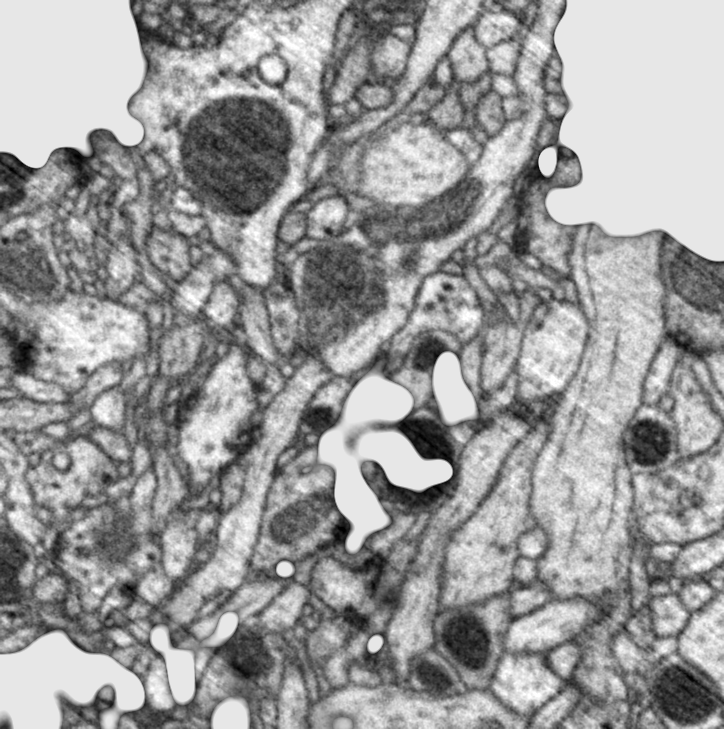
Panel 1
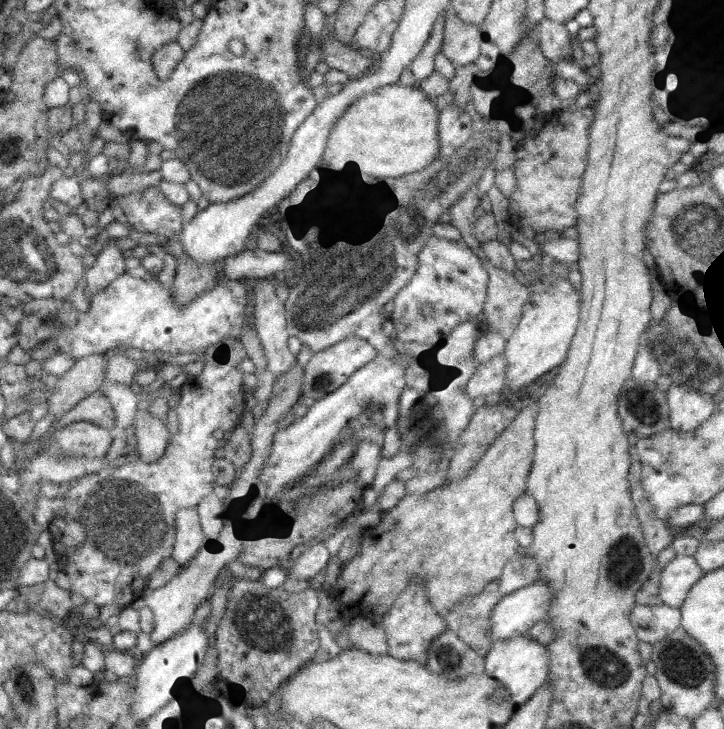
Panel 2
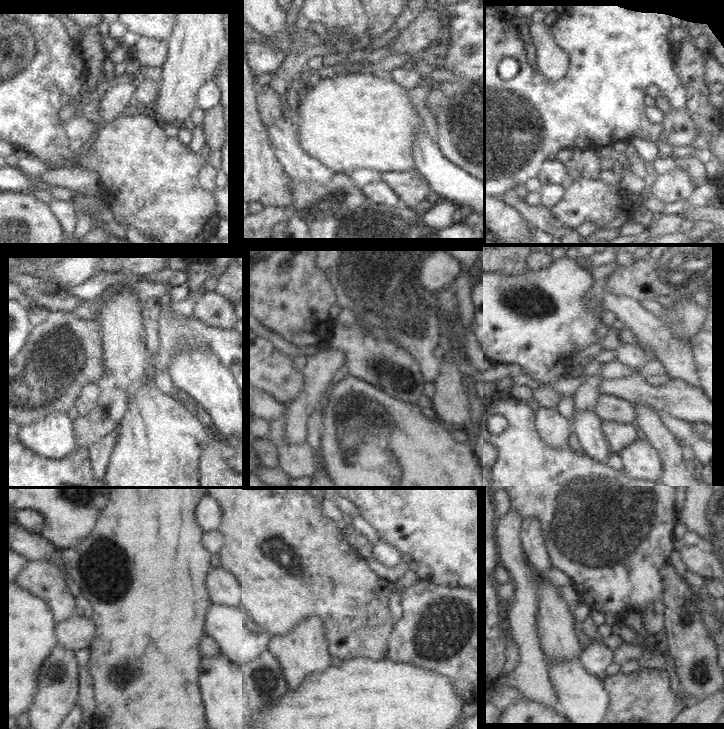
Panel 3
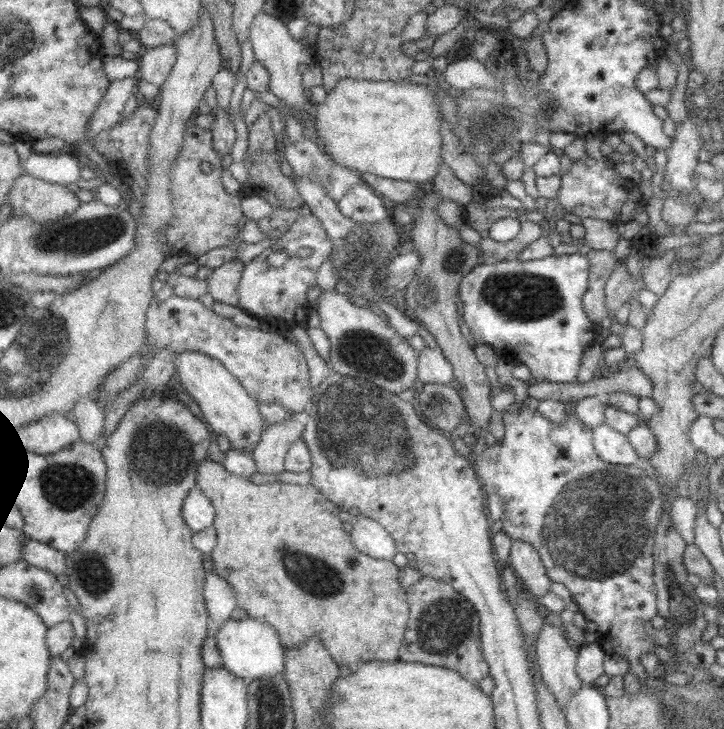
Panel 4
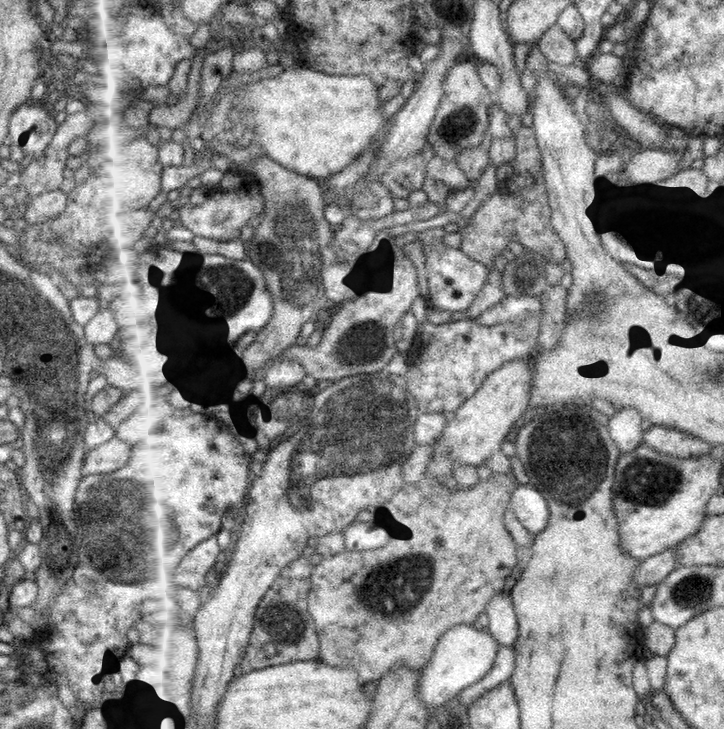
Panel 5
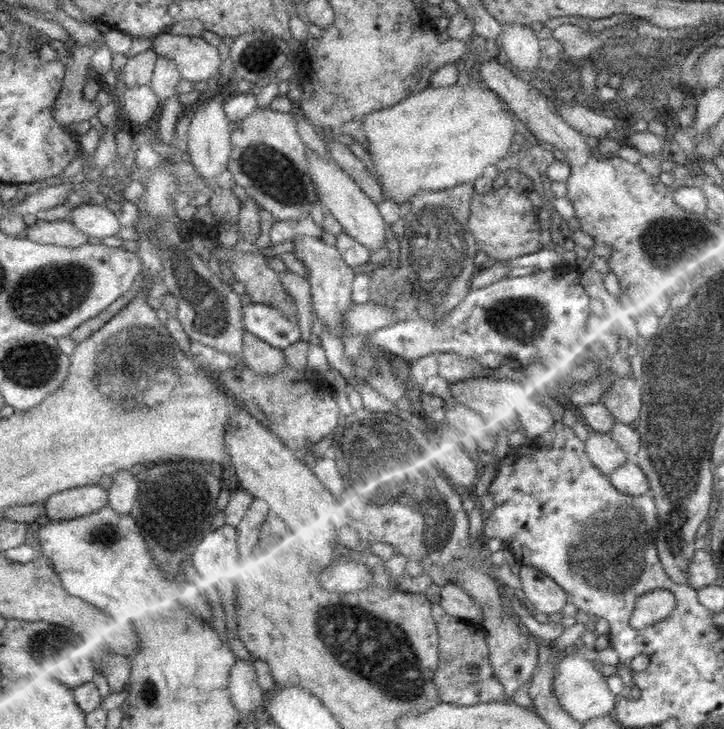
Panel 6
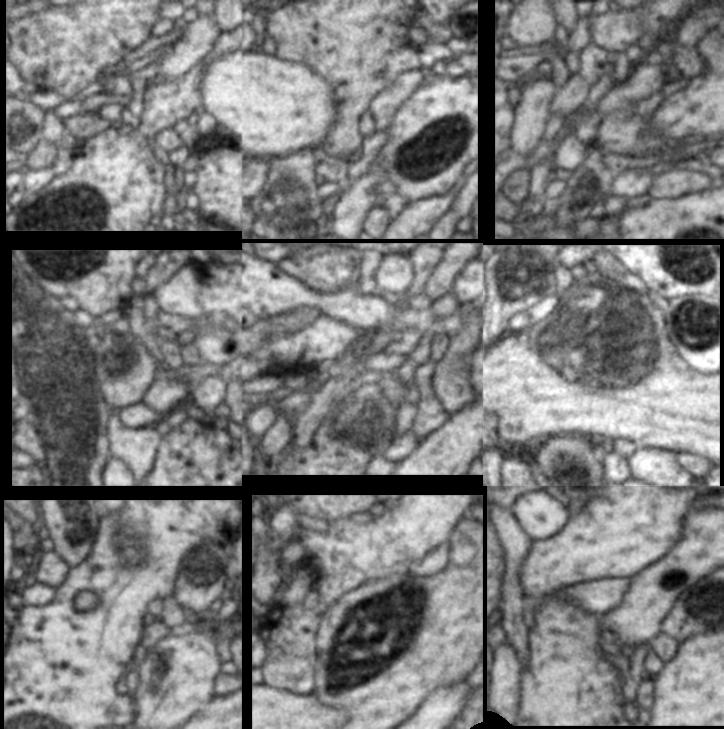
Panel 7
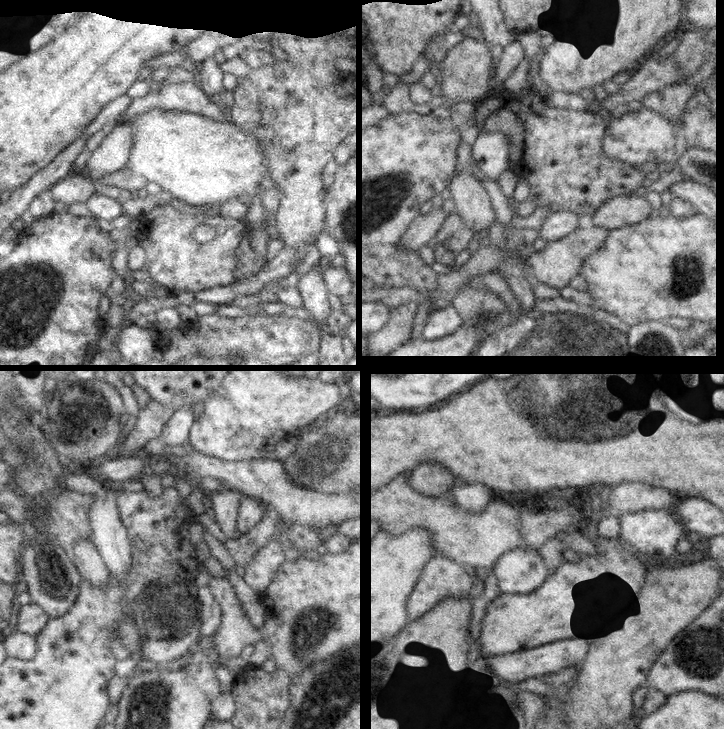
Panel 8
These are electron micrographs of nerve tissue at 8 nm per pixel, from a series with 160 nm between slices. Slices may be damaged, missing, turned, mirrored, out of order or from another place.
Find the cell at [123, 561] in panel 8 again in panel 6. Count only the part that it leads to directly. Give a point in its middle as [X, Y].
[605, 455]

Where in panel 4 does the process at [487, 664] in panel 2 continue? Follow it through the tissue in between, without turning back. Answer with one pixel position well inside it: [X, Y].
[224, 709]

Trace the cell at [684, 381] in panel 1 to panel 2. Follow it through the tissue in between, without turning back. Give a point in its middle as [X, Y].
[688, 408]

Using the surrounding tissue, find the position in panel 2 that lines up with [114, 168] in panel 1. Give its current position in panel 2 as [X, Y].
[108, 143]

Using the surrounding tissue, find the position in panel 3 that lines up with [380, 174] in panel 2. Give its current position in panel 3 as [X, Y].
[345, 169]

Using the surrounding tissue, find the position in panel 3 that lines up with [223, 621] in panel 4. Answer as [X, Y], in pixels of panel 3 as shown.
[232, 624]

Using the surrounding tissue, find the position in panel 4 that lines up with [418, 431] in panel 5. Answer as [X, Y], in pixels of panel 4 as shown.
[305, 436]

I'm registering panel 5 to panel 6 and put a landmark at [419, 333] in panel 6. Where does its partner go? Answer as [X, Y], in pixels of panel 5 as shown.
[318, 303]

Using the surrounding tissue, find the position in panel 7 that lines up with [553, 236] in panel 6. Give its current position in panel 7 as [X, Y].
[184, 207]

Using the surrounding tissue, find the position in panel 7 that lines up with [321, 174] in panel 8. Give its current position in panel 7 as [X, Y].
[361, 116]

